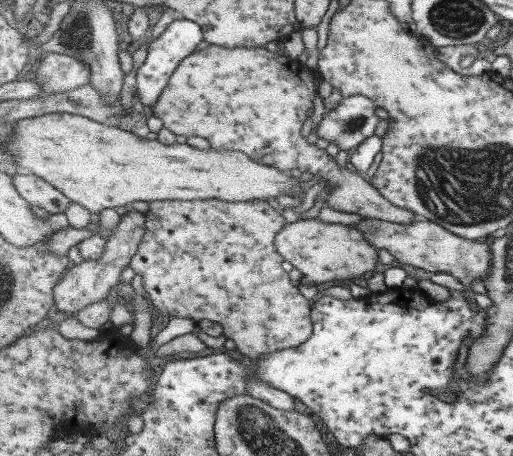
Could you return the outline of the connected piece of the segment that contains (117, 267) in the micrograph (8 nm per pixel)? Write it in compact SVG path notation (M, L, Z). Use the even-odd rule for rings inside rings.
M133 211L123 216L109 235L108 247L105 254L99 260L84 260L74 265L60 280L56 286L56 308L65 312L68 316L75 316L77 312L84 310L91 303L99 303L106 300L111 294L111 288L115 288L121 280L123 270L129 266L132 258L136 255L140 242L144 239L146 230L145 214Z

